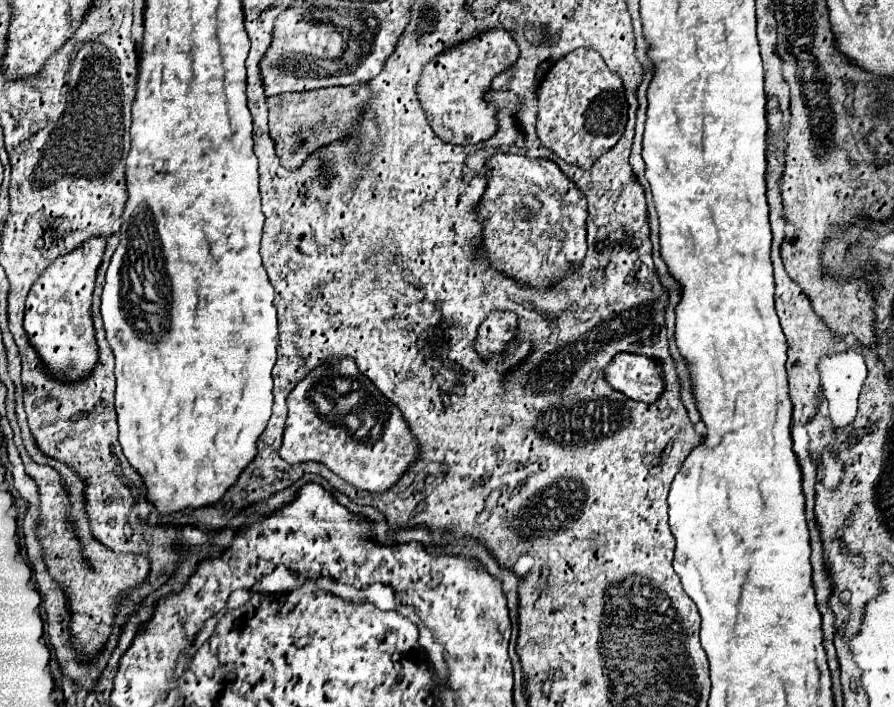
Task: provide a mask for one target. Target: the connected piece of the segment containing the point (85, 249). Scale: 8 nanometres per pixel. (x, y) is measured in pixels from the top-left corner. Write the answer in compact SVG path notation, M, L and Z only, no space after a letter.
M91 236L79 248L59 256L59 260L47 266L27 294L23 328L27 332L29 344L41 358L47 376L53 376L59 382L81 382L91 376L91 370L97 366L99 348L95 342L91 300L105 246L105 236Z

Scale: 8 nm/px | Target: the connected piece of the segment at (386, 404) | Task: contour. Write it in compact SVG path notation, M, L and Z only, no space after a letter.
M335 356L329 362L325 360L321 366L311 370L291 390L291 394L287 396L287 406L289 414L283 434L283 446L279 450L279 456L287 464L321 462L345 482L361 490L383 494L399 482L399 478L407 472L407 468L415 464L415 460L419 460L419 442L415 442L417 438L411 434L411 428L403 418L401 410L391 404L367 376L357 370L351 356Z

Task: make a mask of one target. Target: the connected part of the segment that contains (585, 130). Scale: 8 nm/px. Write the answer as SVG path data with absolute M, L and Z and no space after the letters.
M577 48L559 58L543 78L537 94L537 136L561 160L591 168L599 156L611 150L625 132L627 98L621 78L611 72L599 52Z

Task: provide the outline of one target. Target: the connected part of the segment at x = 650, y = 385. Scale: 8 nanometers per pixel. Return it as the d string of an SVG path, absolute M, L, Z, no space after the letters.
M639 354L615 356L615 360L607 366L607 380L615 390L645 404L659 400L665 390L661 362Z

